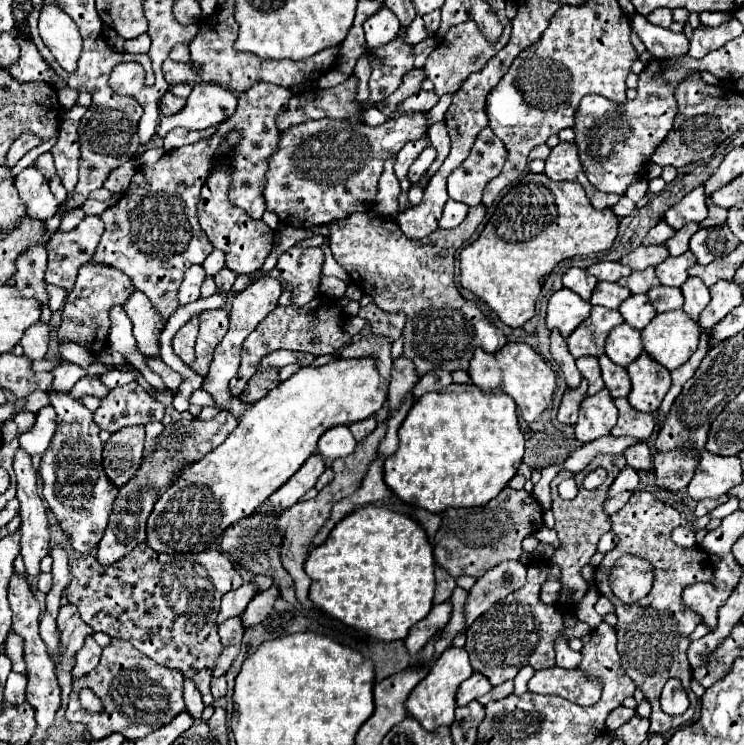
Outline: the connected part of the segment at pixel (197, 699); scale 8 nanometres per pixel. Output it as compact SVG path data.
M184 679L184 701L186 701L186 711L190 711L190 715L198 723L200 721L200 713L204 709L204 703L202 703L200 691L192 683L192 679Z

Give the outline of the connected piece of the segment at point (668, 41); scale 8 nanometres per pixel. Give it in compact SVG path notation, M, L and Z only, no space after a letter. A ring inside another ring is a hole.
M632 15L630 25L632 25L632 31L640 35L646 49L656 59L670 59L670 57L686 55L690 49L690 41L684 33L672 33L670 29L656 27L648 23L646 17L642 15Z

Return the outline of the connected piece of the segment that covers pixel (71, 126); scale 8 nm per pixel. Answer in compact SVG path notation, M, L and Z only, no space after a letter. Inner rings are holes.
M74 105L66 111L66 121L62 123L58 143L50 151L56 161L56 173L62 177L68 195L74 191L78 181L78 161L80 161L80 143L78 143L78 123L84 117L86 107Z

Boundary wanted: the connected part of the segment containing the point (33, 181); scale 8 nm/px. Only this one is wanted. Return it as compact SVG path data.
M34 165L16 175L16 189L24 199L31 218L44 221L56 213L58 201L48 187L48 179Z

